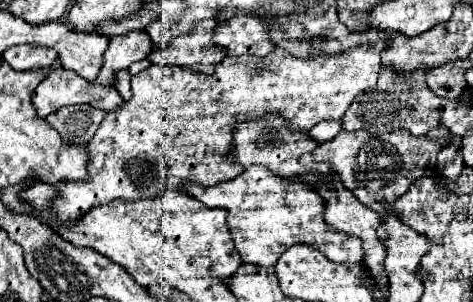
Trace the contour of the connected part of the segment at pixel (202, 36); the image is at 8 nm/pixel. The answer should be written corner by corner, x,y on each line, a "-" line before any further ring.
215,17
199,21
195,29
183,37
175,37
163,49
155,49
147,59
151,63
175,63
183,67
193,67
195,72
212,75
215,66
227,55
222,47
213,45
211,33
217,25

